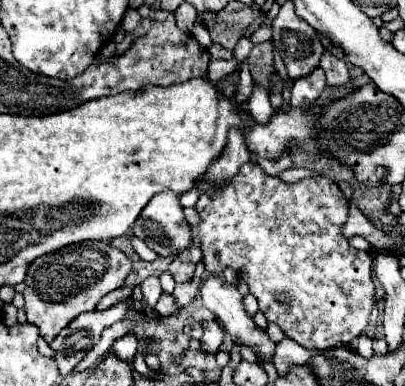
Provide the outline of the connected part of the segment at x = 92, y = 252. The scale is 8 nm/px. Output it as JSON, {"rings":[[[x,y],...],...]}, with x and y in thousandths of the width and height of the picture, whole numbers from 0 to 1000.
{"rings":[[[202,624],[163,635],[148,650],[114,655],[69,692],[59,723],[59,801],[69,832],[84,837],[99,852],[99,868],[123,889],[188,816],[232,806],[262,759],[301,744],[321,702],[326,676],[311,655],[257,624]]]}

